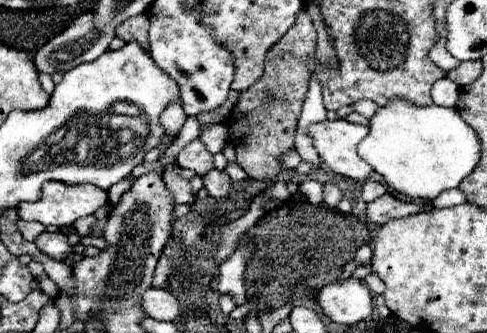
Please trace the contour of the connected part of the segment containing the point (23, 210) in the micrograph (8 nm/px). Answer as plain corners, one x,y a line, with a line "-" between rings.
45,182
41,188
41,200
37,202
23,202
17,204
17,214
21,220
37,220
43,226
57,226
65,228
71,226
77,218
93,214
97,208
107,204
107,192
93,184
79,184
79,186
69,186
63,182

